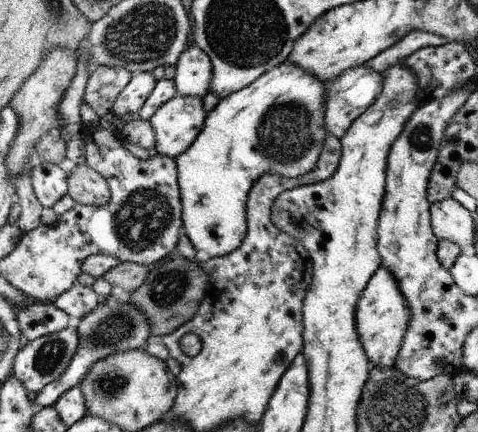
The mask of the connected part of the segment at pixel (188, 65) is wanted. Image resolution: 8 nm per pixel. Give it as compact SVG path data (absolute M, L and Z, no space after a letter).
M190 46L181 56L173 78L178 96L203 98L210 93L213 63L198 46Z

